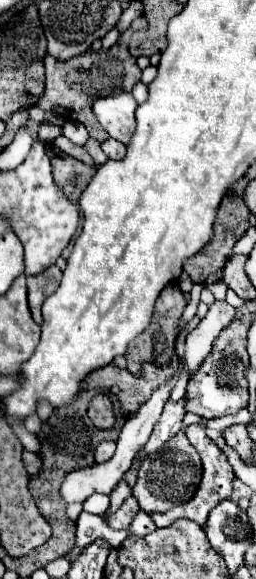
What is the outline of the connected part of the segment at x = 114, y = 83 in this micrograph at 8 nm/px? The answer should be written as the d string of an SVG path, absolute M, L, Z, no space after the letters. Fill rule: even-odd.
M137 17L127 33L119 37L119 41L107 51L107 53L83 53L69 61L57 61L55 57L45 57L45 69L47 69L47 81L45 81L45 93L37 101L37 107L43 111L55 111L61 117L83 123L89 129L89 135L99 137L103 129L99 127L97 119L91 117L91 103L97 97L111 95L115 91L131 91L133 85L141 79L141 71L137 67L137 59L129 53L129 39L133 29L147 29L149 23L145 17Z

